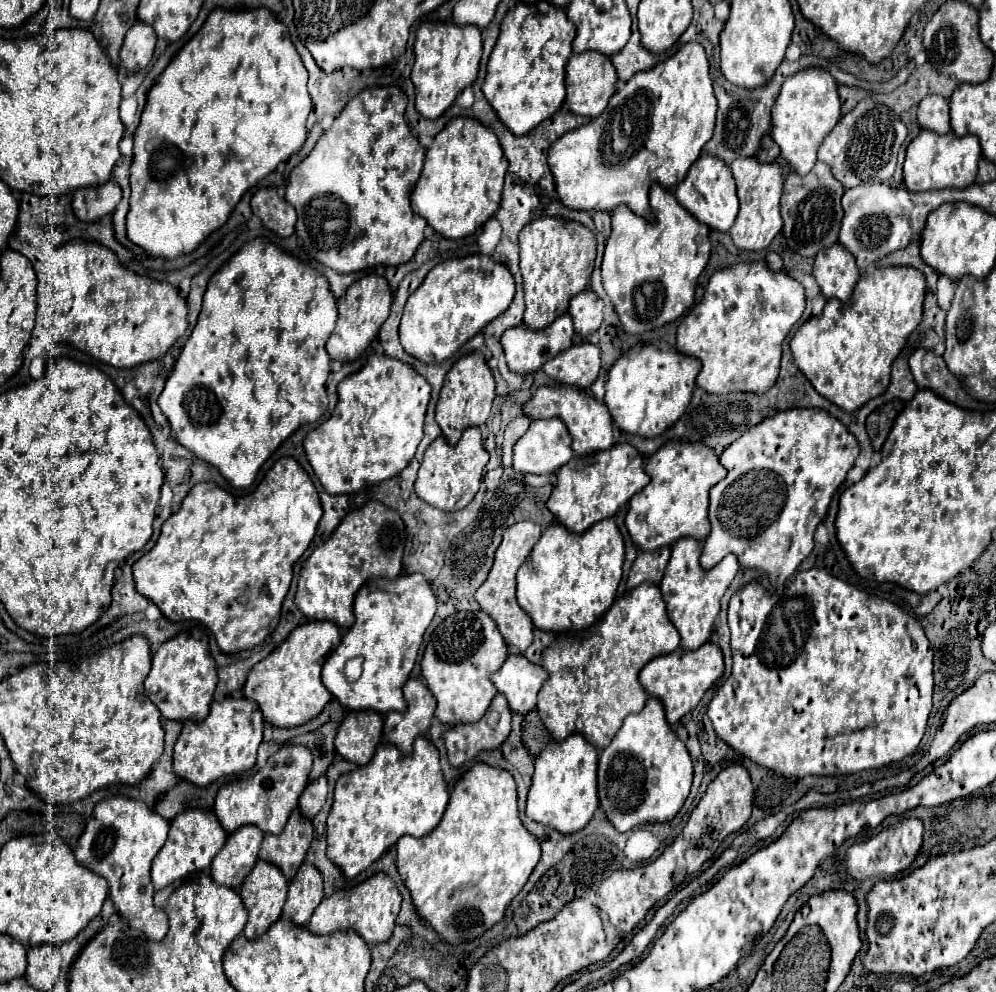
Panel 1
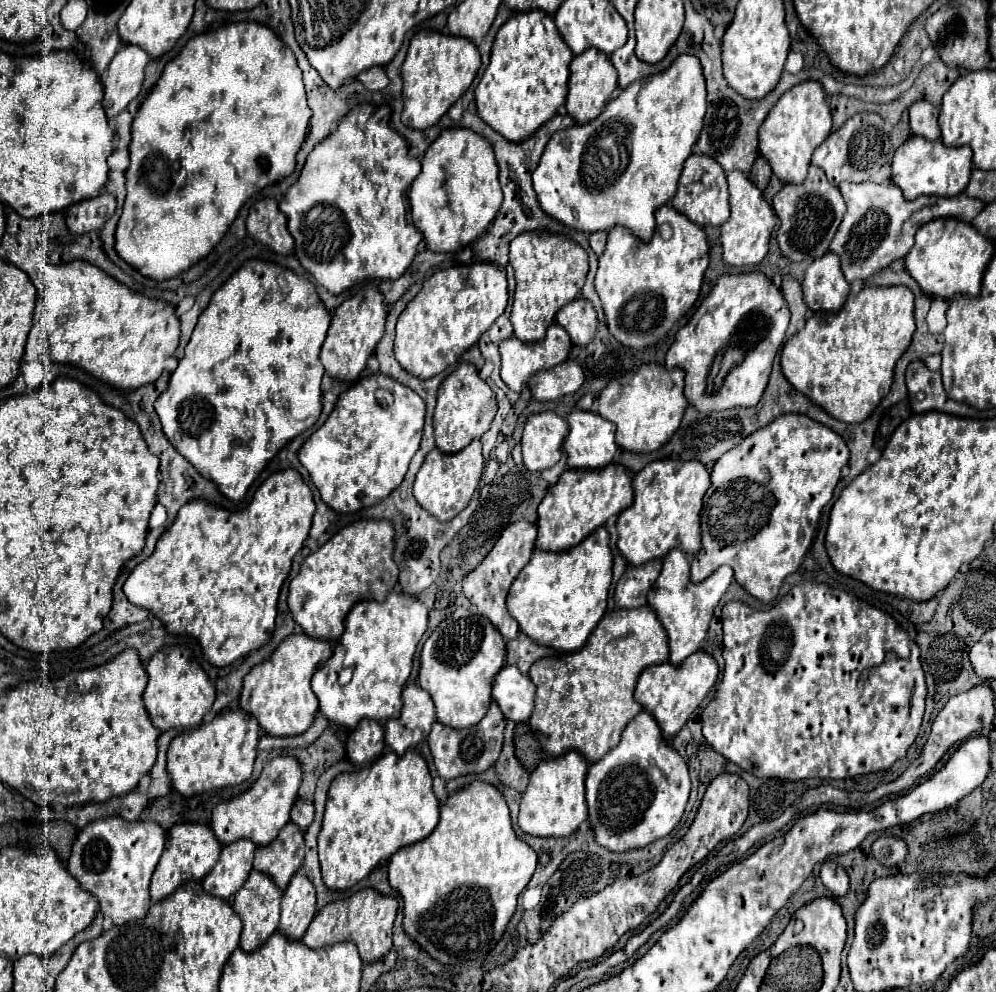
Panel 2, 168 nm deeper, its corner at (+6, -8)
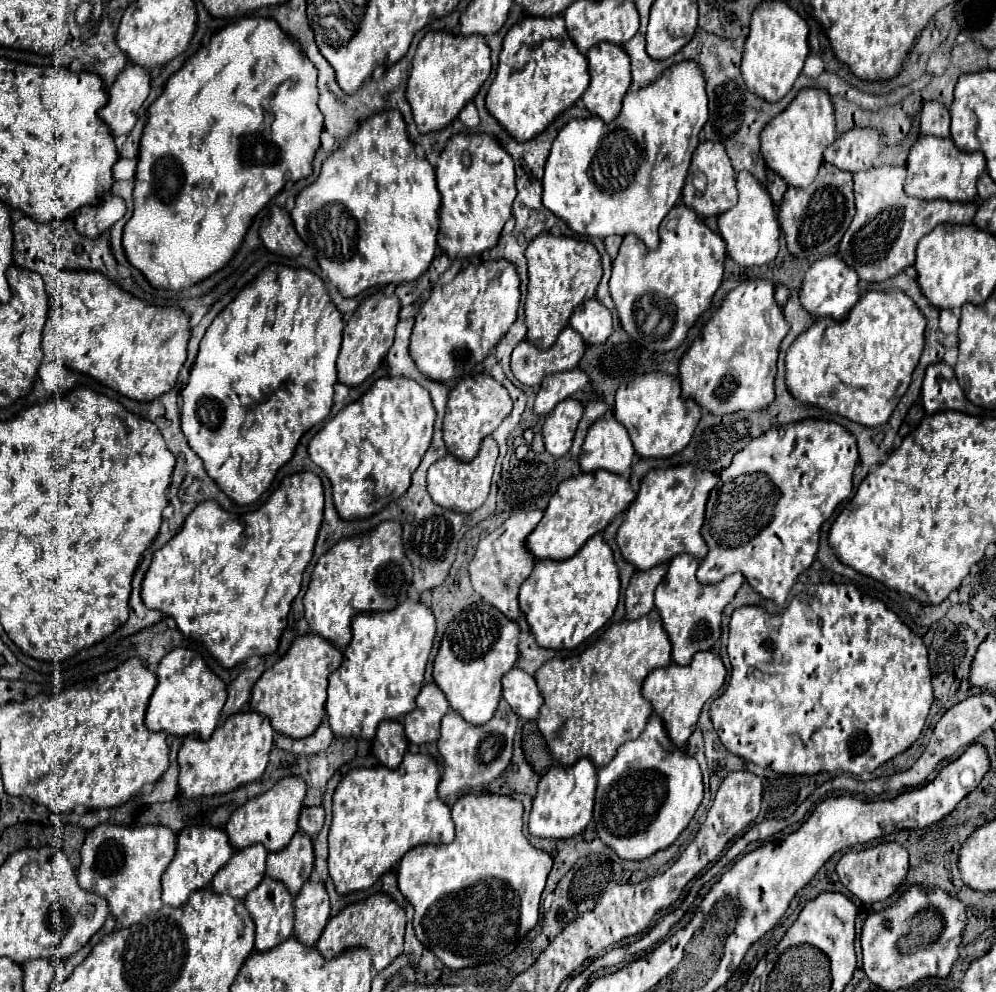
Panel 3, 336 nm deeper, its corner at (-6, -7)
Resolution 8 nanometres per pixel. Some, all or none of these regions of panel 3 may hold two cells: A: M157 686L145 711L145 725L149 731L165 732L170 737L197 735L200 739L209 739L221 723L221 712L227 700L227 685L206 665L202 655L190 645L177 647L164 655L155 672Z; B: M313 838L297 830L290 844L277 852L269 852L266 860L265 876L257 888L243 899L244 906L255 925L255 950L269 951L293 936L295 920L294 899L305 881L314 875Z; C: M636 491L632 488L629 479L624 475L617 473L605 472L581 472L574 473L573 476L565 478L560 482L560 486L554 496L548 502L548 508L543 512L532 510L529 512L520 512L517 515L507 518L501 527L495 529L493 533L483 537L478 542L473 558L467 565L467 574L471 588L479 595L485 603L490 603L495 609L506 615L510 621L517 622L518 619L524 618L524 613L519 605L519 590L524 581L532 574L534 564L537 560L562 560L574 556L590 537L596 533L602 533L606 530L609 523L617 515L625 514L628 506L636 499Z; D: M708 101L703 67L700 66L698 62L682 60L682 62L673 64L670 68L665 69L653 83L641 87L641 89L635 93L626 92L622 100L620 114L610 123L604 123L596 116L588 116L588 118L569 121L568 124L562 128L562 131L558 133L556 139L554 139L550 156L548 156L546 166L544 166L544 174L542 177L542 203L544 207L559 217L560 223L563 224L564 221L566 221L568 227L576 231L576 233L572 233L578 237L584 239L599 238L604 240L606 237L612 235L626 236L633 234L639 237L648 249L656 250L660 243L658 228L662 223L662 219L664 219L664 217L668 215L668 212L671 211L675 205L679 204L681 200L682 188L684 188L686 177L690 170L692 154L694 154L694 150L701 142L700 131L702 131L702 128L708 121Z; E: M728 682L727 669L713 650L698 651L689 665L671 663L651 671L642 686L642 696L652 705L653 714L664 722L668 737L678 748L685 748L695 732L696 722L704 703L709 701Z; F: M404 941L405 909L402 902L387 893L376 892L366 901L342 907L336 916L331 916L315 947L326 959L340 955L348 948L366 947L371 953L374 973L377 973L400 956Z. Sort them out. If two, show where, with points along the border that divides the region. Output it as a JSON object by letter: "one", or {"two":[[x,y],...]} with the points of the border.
{"A":"one","B":{"two":[[265,876],[279,880],[294,896]]},"C":{"two":[[543,512],[537,524],[526,537],[525,542],[525,545],[536,560]]},"D":"one","E":"one","F":"one"}

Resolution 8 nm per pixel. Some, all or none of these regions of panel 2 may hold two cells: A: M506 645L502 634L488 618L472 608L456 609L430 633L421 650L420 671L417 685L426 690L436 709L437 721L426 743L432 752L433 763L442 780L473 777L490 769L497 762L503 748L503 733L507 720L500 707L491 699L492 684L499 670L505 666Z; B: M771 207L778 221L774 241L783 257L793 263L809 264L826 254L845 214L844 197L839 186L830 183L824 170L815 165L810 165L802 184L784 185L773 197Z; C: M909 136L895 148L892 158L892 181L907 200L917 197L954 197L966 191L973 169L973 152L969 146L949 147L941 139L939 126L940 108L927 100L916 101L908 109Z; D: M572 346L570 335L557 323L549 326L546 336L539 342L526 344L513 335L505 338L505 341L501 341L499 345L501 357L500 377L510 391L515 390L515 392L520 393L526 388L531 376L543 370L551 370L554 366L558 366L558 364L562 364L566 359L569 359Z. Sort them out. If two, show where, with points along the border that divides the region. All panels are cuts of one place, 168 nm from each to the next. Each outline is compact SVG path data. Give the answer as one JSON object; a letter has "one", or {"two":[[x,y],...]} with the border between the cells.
{"A":{"two":[[491,700],[484,715],[469,727],[457,728],[437,721]]},"B":"one","C":{"two":[[911,135],[915,134],[933,140],[940,139]]},"D":"one"}

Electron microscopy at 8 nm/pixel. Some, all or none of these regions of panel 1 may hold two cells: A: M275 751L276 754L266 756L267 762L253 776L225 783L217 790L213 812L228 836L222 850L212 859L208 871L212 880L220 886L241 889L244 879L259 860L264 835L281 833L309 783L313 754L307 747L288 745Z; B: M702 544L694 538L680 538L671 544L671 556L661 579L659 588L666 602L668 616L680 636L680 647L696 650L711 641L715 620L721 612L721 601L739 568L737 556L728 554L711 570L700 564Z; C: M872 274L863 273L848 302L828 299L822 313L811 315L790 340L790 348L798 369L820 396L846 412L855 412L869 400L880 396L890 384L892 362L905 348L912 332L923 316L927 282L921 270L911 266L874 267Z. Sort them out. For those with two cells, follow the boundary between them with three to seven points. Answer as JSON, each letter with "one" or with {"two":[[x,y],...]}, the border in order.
{"A":{"two":[[265,834],[255,825],[247,824],[241,825],[228,835]]},"B":"one","C":"one"}

